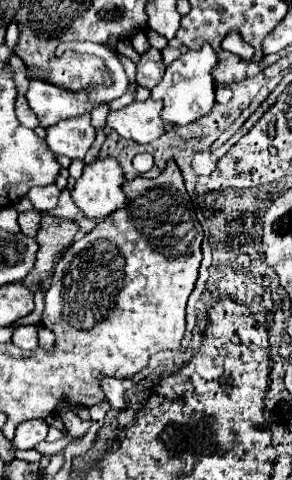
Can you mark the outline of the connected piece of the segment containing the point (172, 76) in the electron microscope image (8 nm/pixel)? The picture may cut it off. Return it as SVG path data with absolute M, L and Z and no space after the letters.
M204 44L200 50L188 50L170 66L166 66L166 74L158 86L152 88L152 98L162 100L162 120L166 124L190 124L208 112L212 112L216 104L216 88L212 68L218 64L218 54L210 44Z

